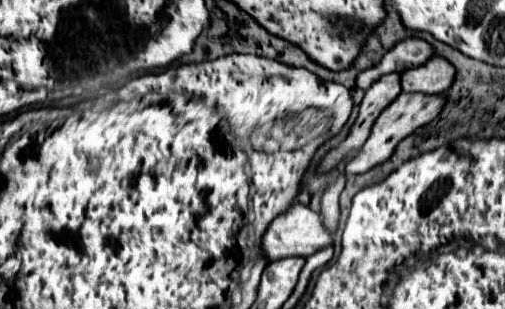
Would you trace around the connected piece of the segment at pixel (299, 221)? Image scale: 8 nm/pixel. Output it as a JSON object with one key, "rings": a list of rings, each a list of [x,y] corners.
{"rings":[[[293,204],[289,210],[273,218],[269,228],[265,230],[261,240],[261,254],[267,260],[277,260],[287,256],[309,256],[313,254],[313,250],[319,250],[321,246],[325,246],[325,242],[331,242],[331,234],[321,226],[319,214],[309,210],[303,204]]]}

